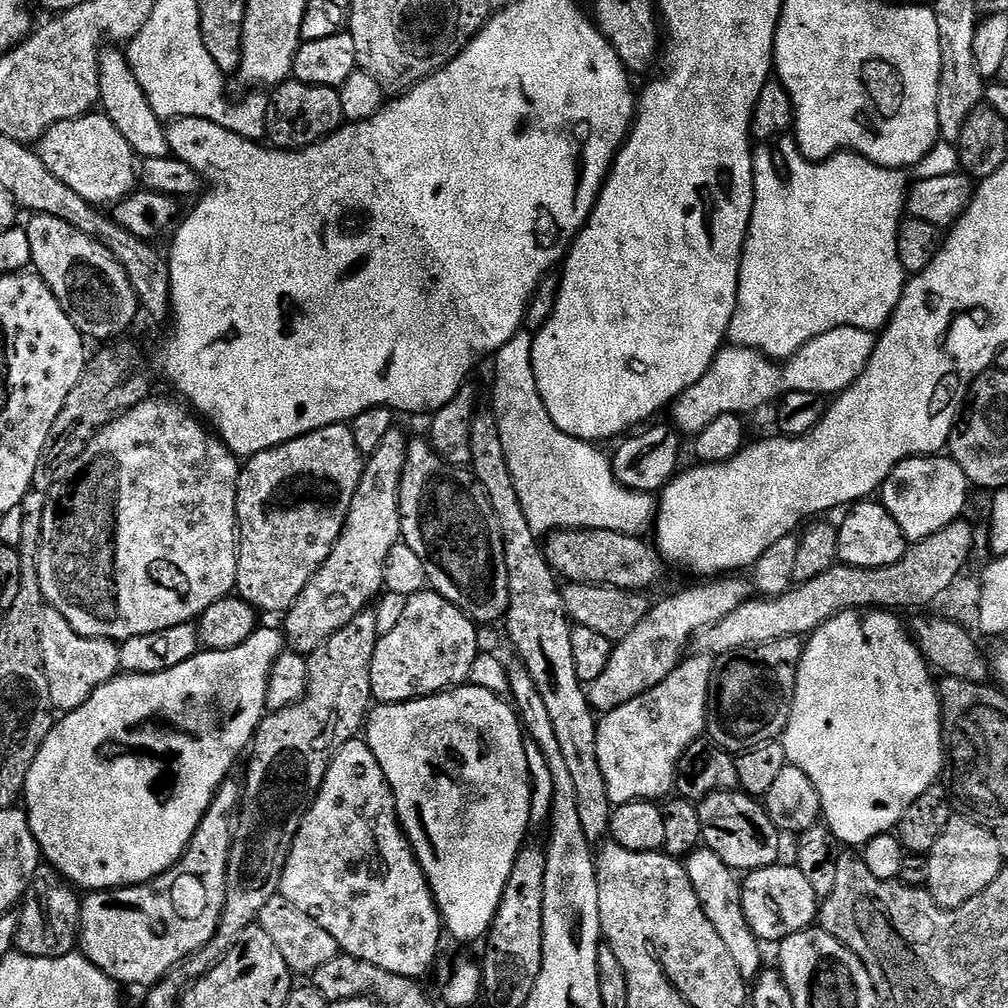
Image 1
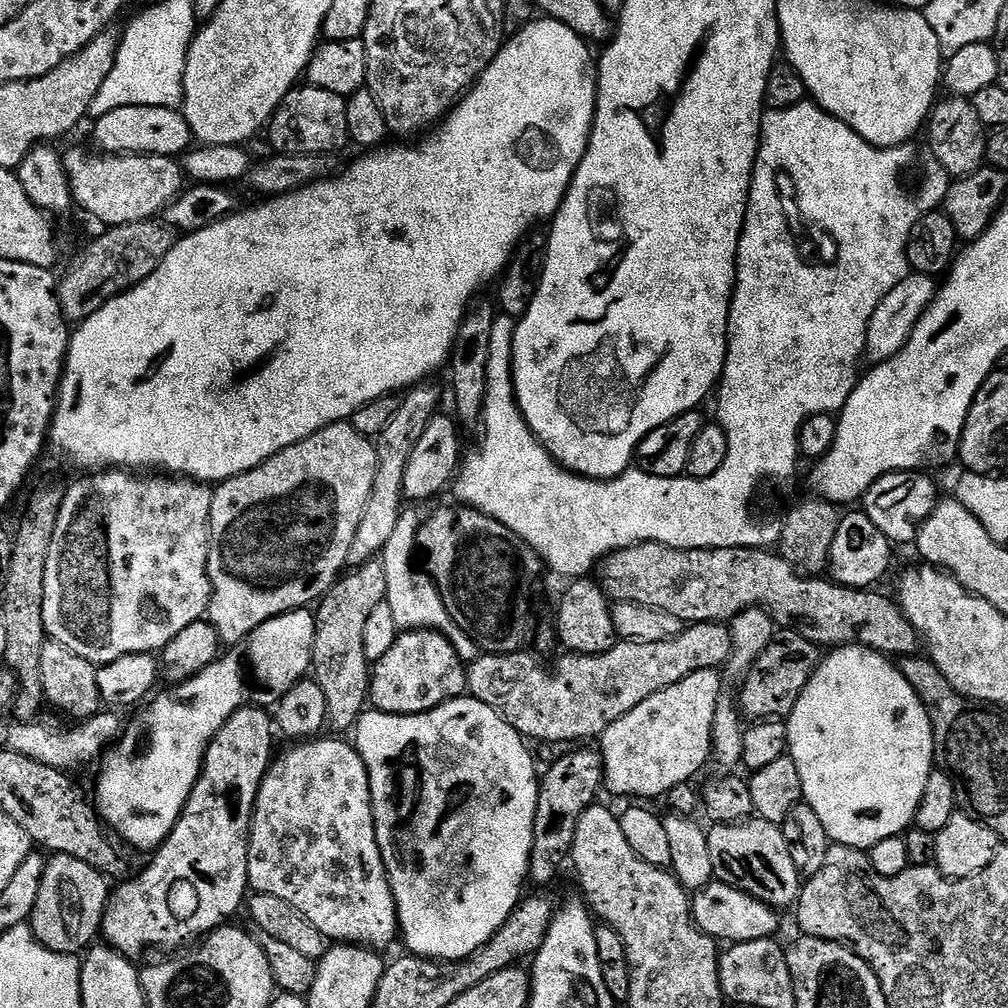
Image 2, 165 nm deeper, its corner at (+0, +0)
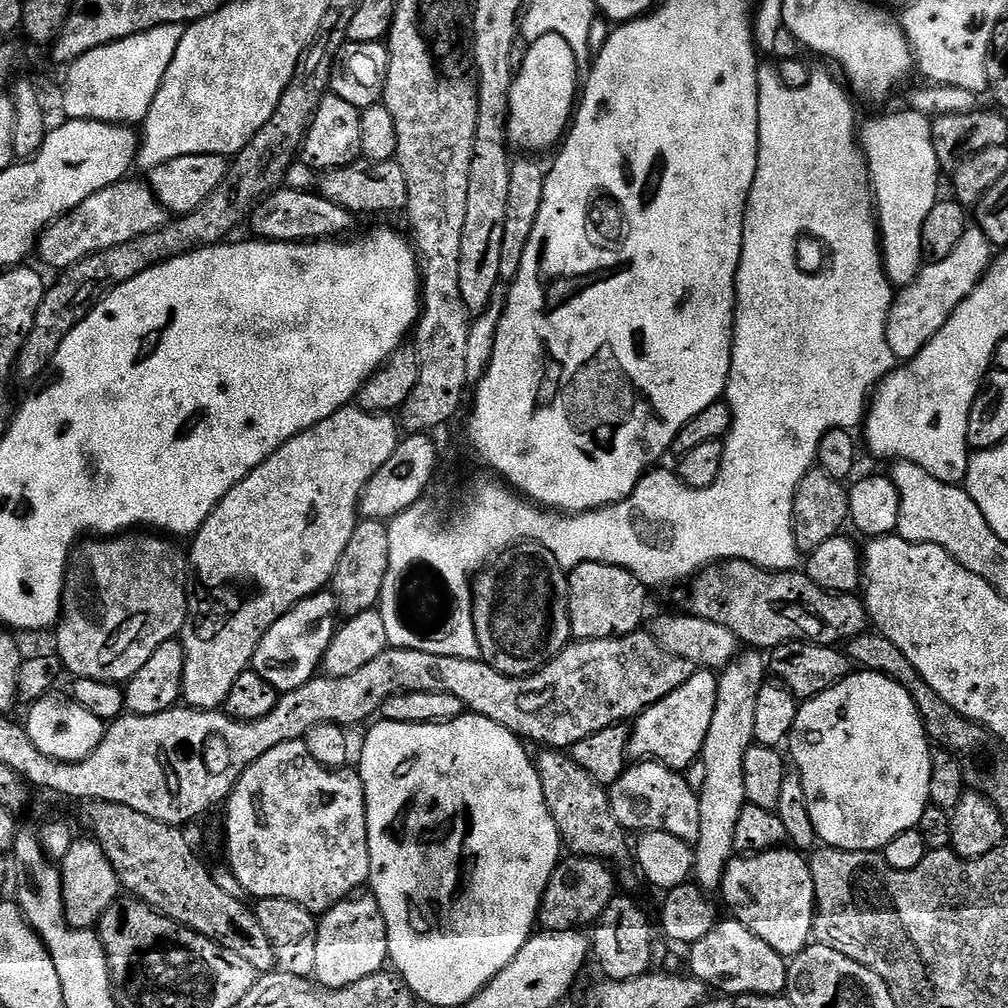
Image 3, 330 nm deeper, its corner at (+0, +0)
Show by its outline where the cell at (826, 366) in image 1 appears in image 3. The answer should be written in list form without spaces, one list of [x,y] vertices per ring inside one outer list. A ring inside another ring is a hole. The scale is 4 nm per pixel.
[[[969,226],[958,241],[954,254],[925,263],[914,282],[895,293],[886,322],[886,342],[890,342],[890,350],[894,350],[897,361],[913,360],[926,342],[946,326],[950,314],[954,314],[960,303],[980,285],[993,259],[994,249],[986,234],[982,234],[978,227]]]

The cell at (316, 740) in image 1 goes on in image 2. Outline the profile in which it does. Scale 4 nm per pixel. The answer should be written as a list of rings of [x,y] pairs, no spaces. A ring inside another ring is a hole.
[[[383,559],[368,560],[353,567],[333,584],[315,609],[316,633],[312,672],[326,694],[328,724],[333,733],[355,729],[370,700],[370,662],[366,658],[365,631],[370,613],[388,599]],[[352,571],[352,573],[350,573]],[[349,575],[349,576],[348,576]],[[320,608],[320,609],[319,609]],[[365,704],[365,705],[364,705]]]

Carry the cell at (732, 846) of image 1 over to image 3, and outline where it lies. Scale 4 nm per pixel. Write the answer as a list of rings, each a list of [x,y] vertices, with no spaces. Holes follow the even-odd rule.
[[[779,848],[733,857],[723,874],[721,894],[734,919],[786,958],[797,956],[813,939],[816,891],[812,867],[805,855],[796,849]]]

